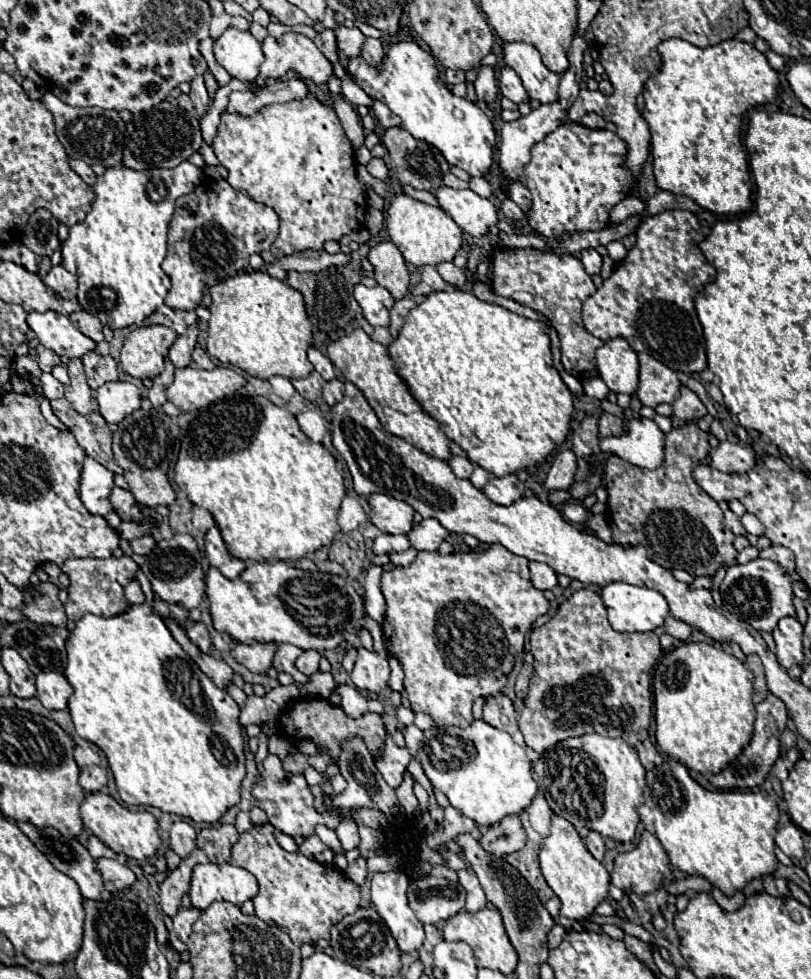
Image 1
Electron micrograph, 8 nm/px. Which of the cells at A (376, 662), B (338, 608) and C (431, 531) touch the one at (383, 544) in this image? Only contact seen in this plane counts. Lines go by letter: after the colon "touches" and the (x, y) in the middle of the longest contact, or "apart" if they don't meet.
A: apart
B: apart
C: touches (409, 539)

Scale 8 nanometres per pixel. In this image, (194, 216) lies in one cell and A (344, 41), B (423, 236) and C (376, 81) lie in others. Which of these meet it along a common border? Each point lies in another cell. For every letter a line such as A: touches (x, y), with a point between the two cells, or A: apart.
A: apart
B: apart
C: apart

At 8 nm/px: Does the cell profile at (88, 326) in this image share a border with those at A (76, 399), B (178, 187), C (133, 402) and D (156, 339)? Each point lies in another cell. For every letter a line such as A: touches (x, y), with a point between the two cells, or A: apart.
A: apart
B: touches (94, 316)
C: apart
D: apart

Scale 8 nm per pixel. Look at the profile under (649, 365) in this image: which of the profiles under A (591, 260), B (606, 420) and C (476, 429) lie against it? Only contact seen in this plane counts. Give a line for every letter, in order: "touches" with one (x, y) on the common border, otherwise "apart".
A: apart
B: apart
C: apart

